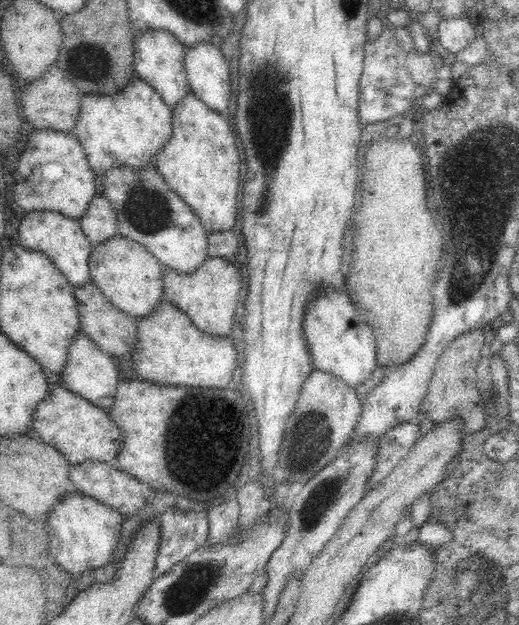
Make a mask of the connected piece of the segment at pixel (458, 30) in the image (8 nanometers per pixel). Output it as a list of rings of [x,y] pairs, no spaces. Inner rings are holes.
[[[443,18],[436,27],[437,44],[451,53],[461,51],[475,39],[475,29],[471,20]]]

